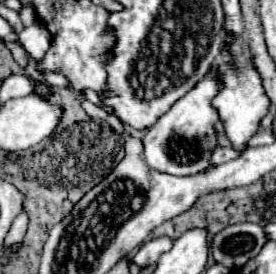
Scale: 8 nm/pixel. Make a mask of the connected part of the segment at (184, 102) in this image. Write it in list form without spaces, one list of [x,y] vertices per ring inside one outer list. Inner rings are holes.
[[[217,65],[211,67],[211,71],[185,95],[181,97],[165,115],[159,117],[159,121],[145,133],[143,137],[143,145],[145,145],[145,161],[151,169],[163,171],[163,173],[171,173],[171,175],[195,175],[205,171],[211,165],[211,155],[213,151],[219,147],[217,143],[217,131],[215,125],[219,123],[219,113],[217,109],[211,105],[213,97],[223,89],[223,81],[221,75],[217,71]],[[173,135],[179,135],[185,141],[193,141],[197,139],[197,159],[191,161],[189,165],[183,165],[181,161],[173,161],[169,155],[169,141]]]

